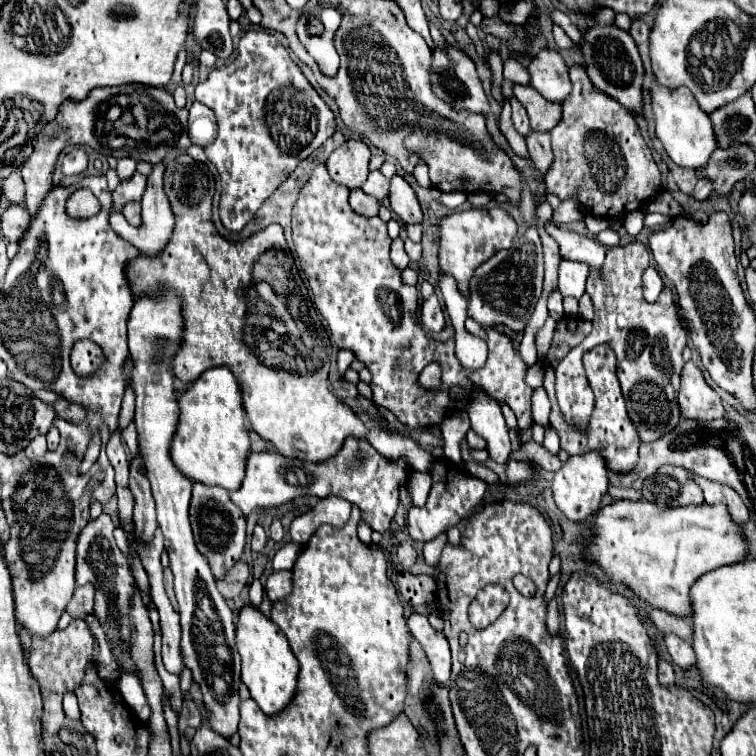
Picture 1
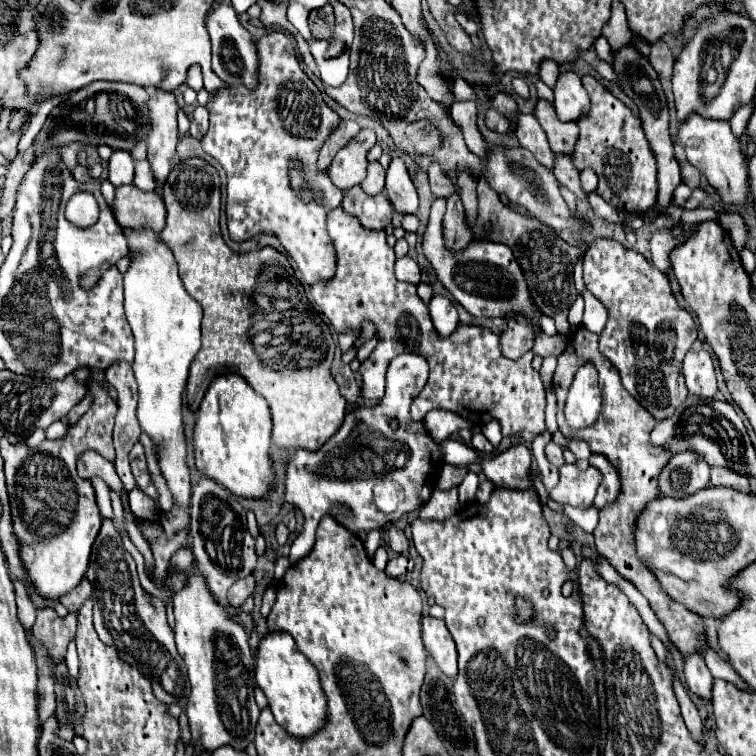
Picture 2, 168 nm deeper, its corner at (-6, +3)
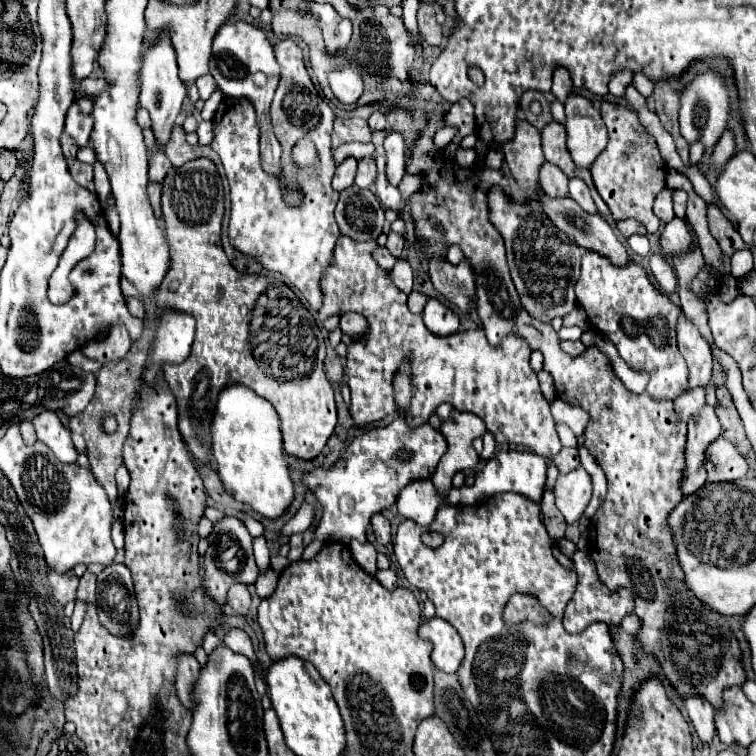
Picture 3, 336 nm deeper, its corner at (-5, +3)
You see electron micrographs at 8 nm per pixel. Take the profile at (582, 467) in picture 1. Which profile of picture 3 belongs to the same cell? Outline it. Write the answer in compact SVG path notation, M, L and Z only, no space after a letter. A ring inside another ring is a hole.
M575 468L569 474L563 474L555 480L553 486L555 504L565 516L567 524L573 524L581 518L585 512L589 500L591 500L591 478L585 472L585 468Z

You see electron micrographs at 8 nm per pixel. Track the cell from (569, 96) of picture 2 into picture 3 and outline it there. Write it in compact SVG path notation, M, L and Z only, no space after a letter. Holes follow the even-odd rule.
M577 94L565 102L567 112L567 148L579 168L589 168L607 146L607 128L593 104Z

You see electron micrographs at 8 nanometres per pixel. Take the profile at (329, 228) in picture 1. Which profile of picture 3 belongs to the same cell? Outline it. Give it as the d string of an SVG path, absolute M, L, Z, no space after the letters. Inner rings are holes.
M339 236L337 246L333 248L333 264L329 264L329 272L321 278L321 292L323 292L323 304L319 308L319 318L325 320L331 314L345 314L345 312L359 312L367 318L367 332L357 338L349 346L349 356L345 362L345 374L341 380L341 394L343 400L351 412L355 426L365 426L371 422L377 422L391 412L397 412L397 402L393 394L393 376L397 374L401 362L409 358L411 362L411 378L413 378L413 412L417 410L417 424L427 424L431 412L441 404L447 402L459 412L473 412L485 422L487 432L493 434L497 444L513 442L523 444L531 448L535 454L541 454L545 458L553 458L561 450L561 442L555 430L553 416L549 412L549 404L543 398L539 390L537 372L529 366L529 354L531 348L527 340L507 336L501 340L499 348L493 348L485 332L481 328L475 330L459 330L455 332L455 338L443 338L431 334L421 316L415 316L407 308L407 294L403 294L387 276L387 270L377 266L373 260L373 250L377 248L375 240L369 242L355 242L349 236Z

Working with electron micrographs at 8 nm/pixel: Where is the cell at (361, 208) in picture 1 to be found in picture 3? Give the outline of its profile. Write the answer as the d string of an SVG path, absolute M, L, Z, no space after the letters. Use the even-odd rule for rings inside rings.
M355 184L339 194L335 218L339 232L353 240L375 240L385 222L383 206L373 188L357 188Z

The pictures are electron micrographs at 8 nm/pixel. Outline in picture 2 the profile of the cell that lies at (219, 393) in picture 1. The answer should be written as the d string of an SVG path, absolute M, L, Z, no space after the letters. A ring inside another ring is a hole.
M230 372L212 380L204 400L196 412L194 424L194 460L196 468L218 480L234 496L264 498L274 472L270 470L270 410L262 396L258 396L242 376Z

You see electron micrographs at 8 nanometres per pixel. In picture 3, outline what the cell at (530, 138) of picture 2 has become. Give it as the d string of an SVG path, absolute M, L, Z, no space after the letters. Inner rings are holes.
M543 164L541 168L541 186L549 198L565 198L569 196L567 190L569 178L553 164Z

